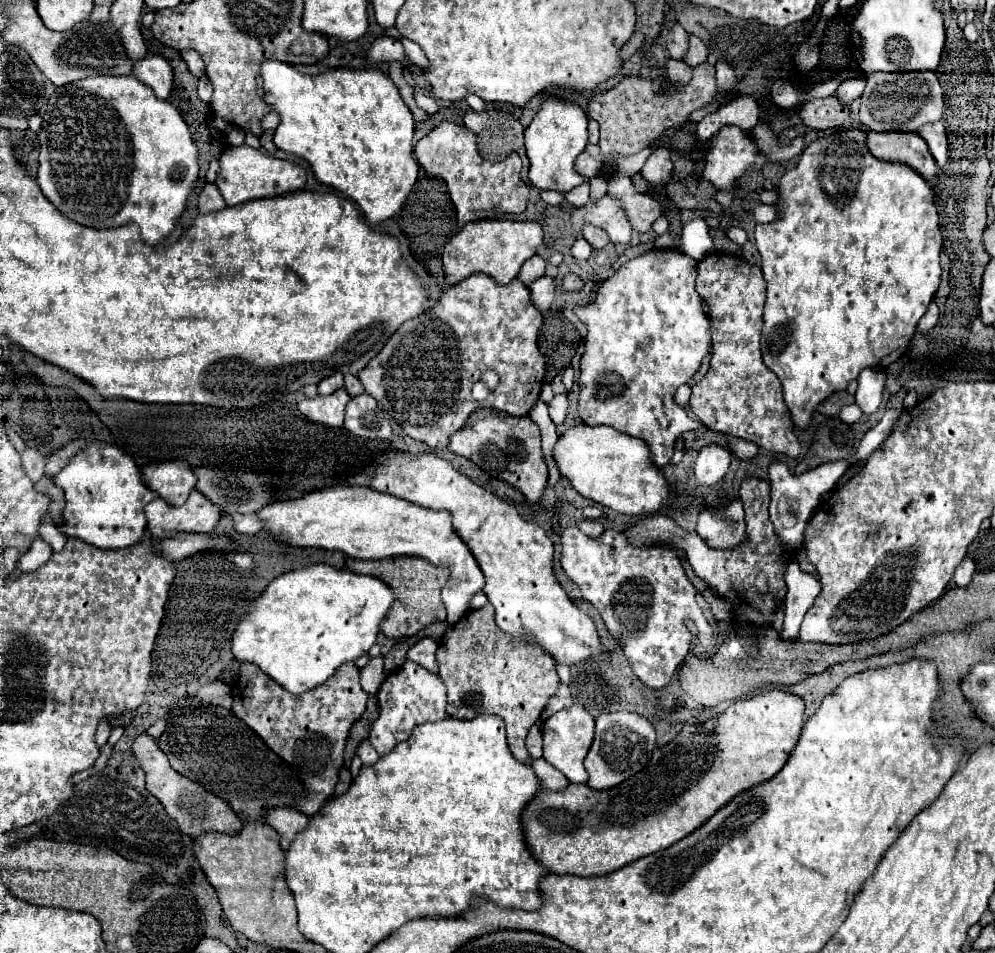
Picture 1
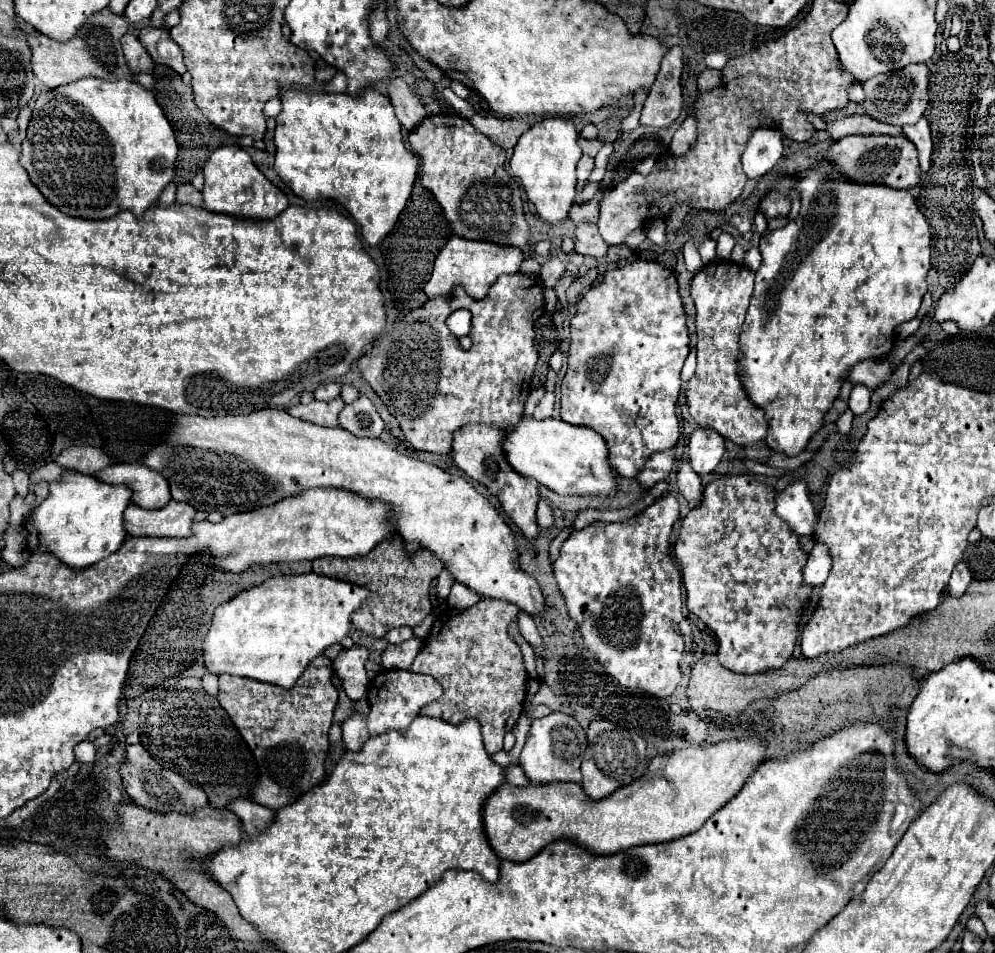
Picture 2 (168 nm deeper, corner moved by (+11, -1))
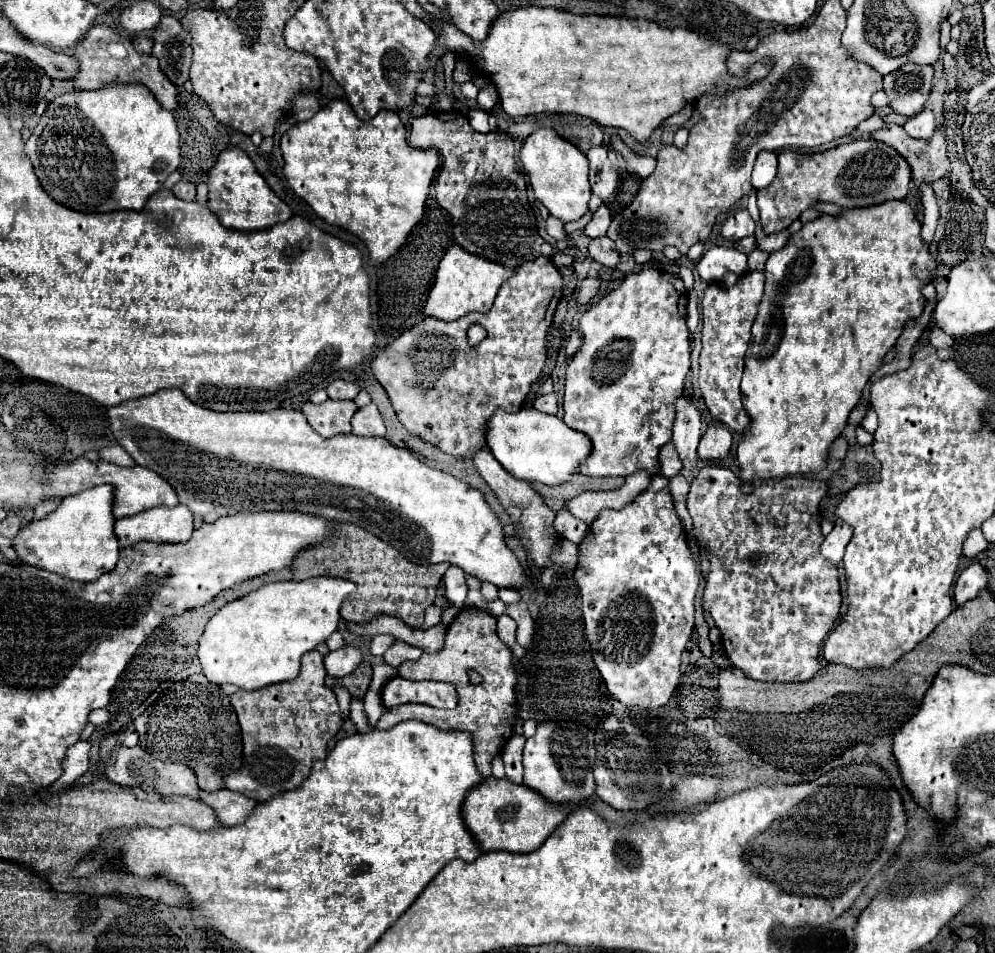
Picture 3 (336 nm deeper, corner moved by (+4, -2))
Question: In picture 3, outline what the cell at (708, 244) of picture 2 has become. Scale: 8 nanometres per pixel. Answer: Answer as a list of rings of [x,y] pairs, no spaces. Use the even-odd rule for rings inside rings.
[[[713,246],[709,248],[703,258],[699,260],[697,272],[705,282],[719,282],[723,278],[723,274],[731,270],[735,274],[743,274],[747,272],[747,256],[743,252],[739,252],[737,248],[721,248],[721,246]]]

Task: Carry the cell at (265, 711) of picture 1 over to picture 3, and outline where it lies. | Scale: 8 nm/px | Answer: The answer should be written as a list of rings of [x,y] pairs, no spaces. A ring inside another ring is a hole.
[[[317,650],[303,656],[303,666],[295,682],[271,684],[259,690],[237,690],[231,696],[243,732],[243,770],[227,776],[227,788],[257,802],[267,802],[277,794],[299,788],[311,774],[315,760],[327,758],[327,742],[343,724],[337,696],[325,686],[325,664]]]

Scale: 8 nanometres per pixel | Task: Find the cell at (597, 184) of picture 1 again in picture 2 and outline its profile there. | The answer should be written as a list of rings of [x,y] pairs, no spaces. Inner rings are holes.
[[[582,223],[576,227],[576,253],[580,255],[590,255],[590,257],[604,257],[608,251],[608,245],[598,233],[598,227],[592,223]]]

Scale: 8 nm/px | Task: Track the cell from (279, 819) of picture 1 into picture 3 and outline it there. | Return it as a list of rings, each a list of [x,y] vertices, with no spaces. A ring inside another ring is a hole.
[[[201,790],[201,802],[205,804],[211,804],[211,808],[217,812],[221,824],[225,826],[237,826],[237,824],[243,824],[255,810],[257,802],[249,800],[247,796],[243,794],[237,794],[237,792],[231,792],[231,790],[219,790],[215,794],[207,794]]]

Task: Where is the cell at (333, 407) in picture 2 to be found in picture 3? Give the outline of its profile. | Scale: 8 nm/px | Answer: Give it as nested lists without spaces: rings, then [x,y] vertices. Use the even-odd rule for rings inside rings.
[[[327,400],[319,406],[305,402],[301,408],[311,428],[325,438],[351,432],[351,416],[355,414],[355,410],[357,410],[355,402],[343,400]]]

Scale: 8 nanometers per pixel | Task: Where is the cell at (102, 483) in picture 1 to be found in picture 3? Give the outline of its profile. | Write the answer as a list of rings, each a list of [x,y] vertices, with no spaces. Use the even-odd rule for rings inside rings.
[[[109,484],[95,486],[63,498],[51,514],[47,514],[41,520],[29,522],[13,538],[13,546],[21,562],[57,572],[63,578],[75,582],[89,582],[113,570],[119,560],[119,538],[115,538],[113,532],[113,502],[115,488]]]

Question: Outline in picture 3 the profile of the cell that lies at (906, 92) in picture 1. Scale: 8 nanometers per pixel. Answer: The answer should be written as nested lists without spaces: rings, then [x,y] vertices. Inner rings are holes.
[[[903,64],[899,70],[883,78],[883,90],[889,98],[889,108],[895,114],[913,118],[925,108],[931,92],[933,66]]]

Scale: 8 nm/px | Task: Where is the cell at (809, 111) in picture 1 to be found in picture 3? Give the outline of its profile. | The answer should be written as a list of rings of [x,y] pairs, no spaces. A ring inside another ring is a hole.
[[[885,124],[885,128],[871,132],[873,138],[893,146],[913,170],[913,182],[919,186],[921,182],[935,182],[949,172],[949,158],[945,150],[945,136],[937,130],[931,142],[923,142],[911,138],[903,126],[899,124]]]

